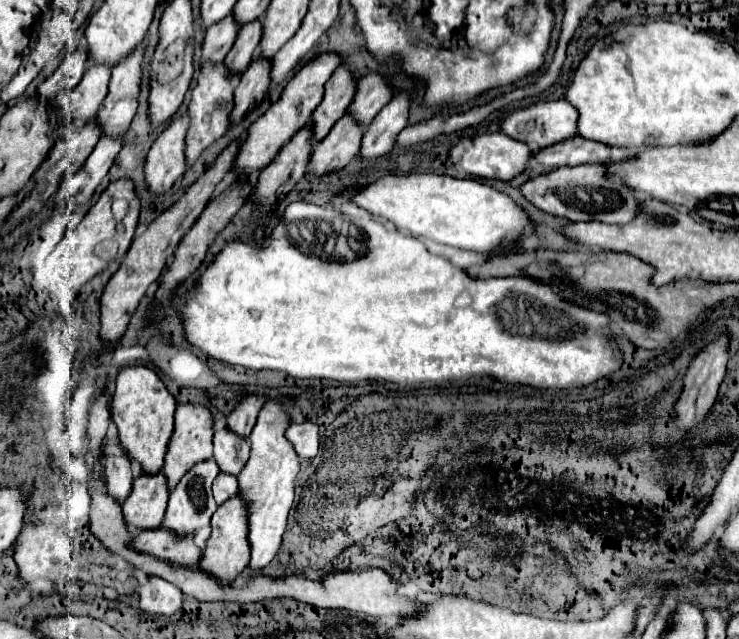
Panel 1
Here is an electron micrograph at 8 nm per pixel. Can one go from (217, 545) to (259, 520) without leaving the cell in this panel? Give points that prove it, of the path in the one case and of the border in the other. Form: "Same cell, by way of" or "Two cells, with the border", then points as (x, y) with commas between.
Two cells, with the border (240, 491), (242, 492), (244, 499), (247, 499), (249, 501), (248, 541), (251, 543), (251, 561), (249, 564), (248, 571)

